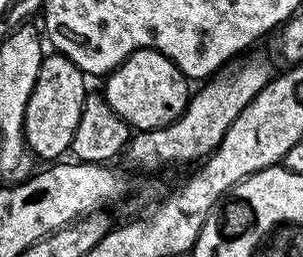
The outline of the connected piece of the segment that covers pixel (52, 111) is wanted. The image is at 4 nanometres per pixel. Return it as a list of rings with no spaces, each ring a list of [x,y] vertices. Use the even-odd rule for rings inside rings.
[[[53,53],[44,57],[42,68],[38,68],[38,80],[34,80],[34,92],[30,92],[30,104],[26,104],[24,113],[24,141],[33,155],[48,158],[44,160],[60,160],[71,151],[78,116],[82,116],[86,93],[84,82],[86,75],[66,56]]]

